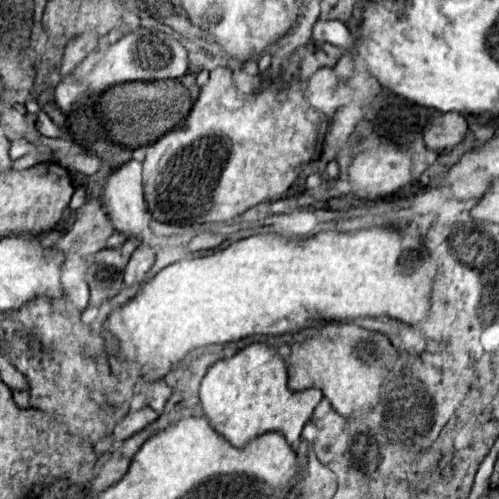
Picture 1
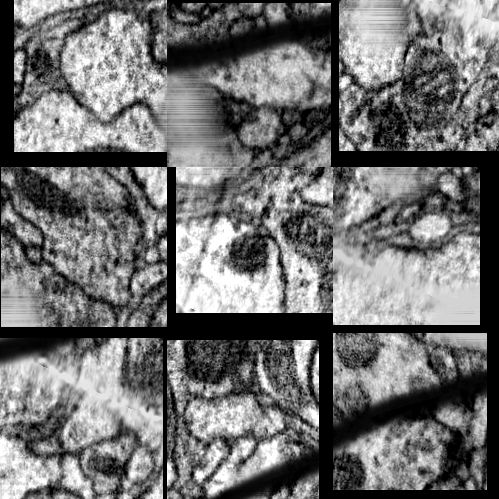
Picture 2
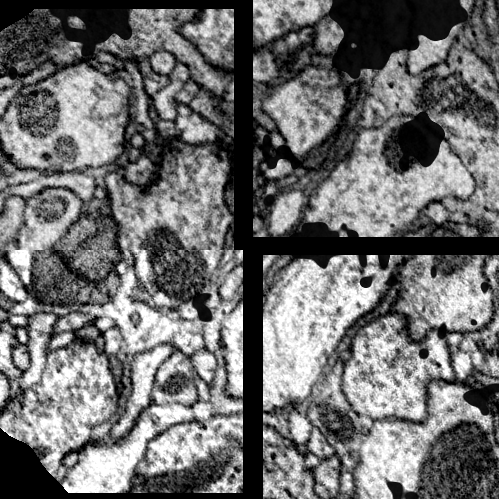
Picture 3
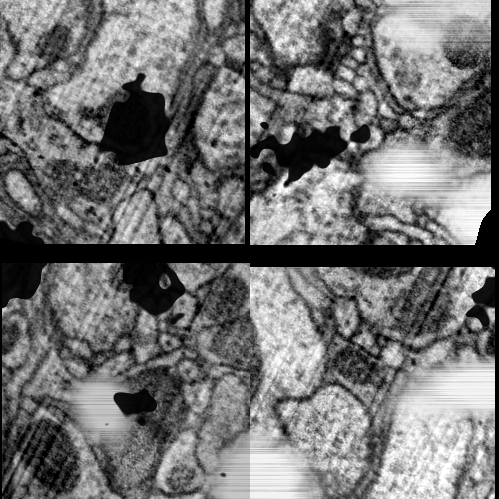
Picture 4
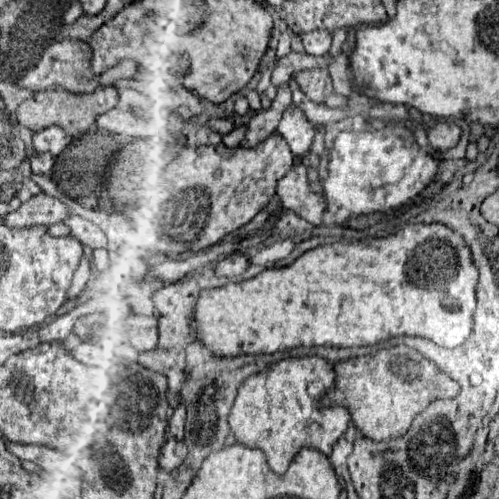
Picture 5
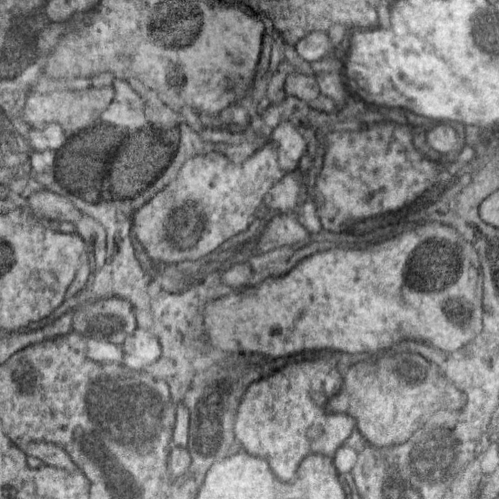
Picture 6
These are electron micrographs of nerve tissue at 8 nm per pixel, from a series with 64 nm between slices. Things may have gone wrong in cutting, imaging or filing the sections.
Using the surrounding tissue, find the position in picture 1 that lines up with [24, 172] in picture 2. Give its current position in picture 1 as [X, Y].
[17, 324]

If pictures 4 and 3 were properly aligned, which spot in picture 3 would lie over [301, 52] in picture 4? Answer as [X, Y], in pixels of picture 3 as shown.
[195, 165]

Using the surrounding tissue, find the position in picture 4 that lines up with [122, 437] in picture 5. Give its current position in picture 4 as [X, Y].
[385, 289]

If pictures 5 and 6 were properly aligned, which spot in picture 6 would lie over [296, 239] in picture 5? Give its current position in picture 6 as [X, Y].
[295, 245]

